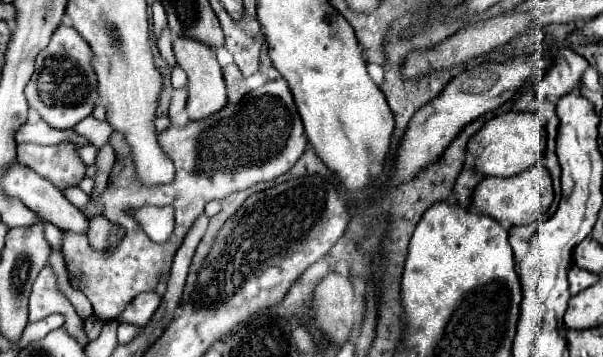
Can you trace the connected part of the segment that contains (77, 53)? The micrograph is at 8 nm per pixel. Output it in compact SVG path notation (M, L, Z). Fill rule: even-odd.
M67 25L57 27L49 45L35 59L35 73L25 87L29 107L37 109L53 129L71 129L89 117L97 105L97 73L93 69L93 51L87 41Z

